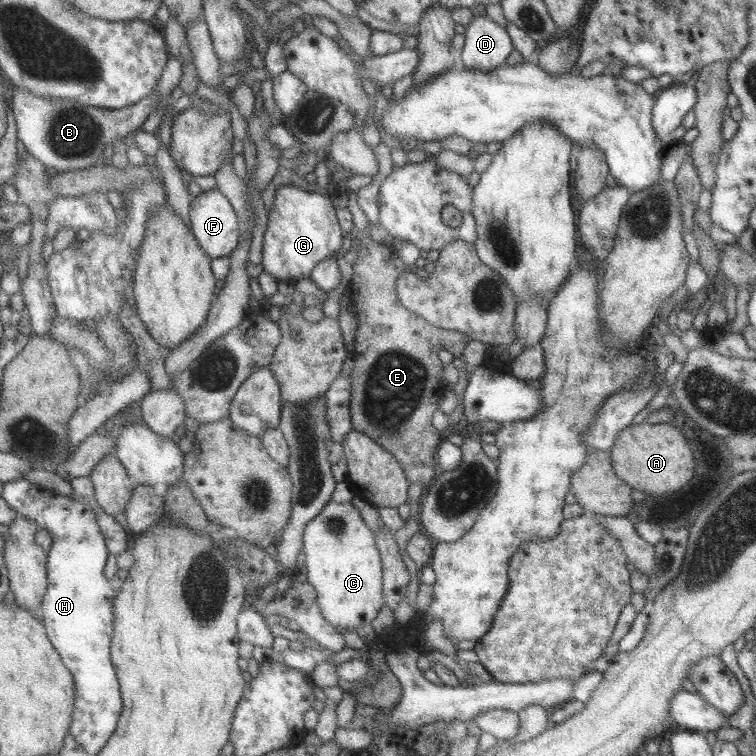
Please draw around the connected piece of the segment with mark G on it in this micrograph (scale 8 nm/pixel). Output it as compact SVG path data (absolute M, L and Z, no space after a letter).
M281 186L275 191L273 206L266 212L268 221L263 234L262 270L280 282L297 283L310 278L313 267L324 258L341 252L341 228L331 198L305 192L295 186Z

